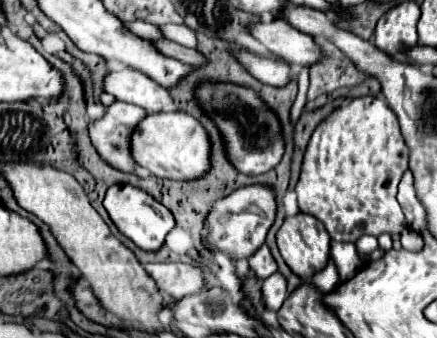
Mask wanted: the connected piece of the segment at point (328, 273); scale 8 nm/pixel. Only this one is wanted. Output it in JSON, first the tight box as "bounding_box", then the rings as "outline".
{"bounding_box":[312,260,340,292],"outline":[[[330,260],[326,264],[326,270],[318,272],[314,278],[312,278],[312,286],[320,292],[330,292],[332,288],[336,288],[340,284],[340,278],[338,278],[338,272],[336,272],[336,266],[334,266],[334,260]]]}

